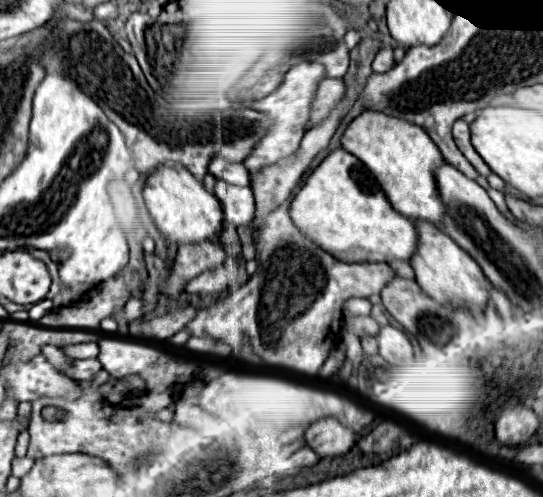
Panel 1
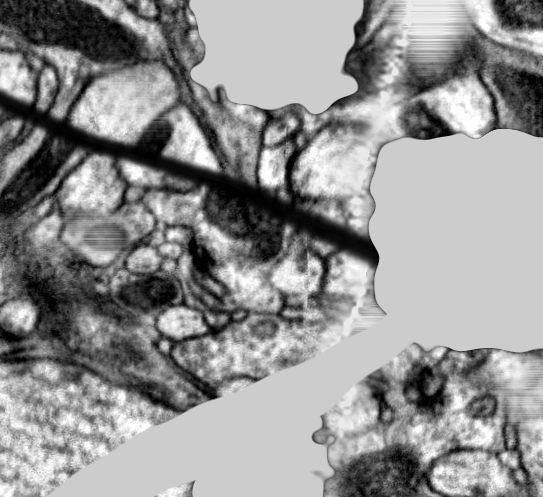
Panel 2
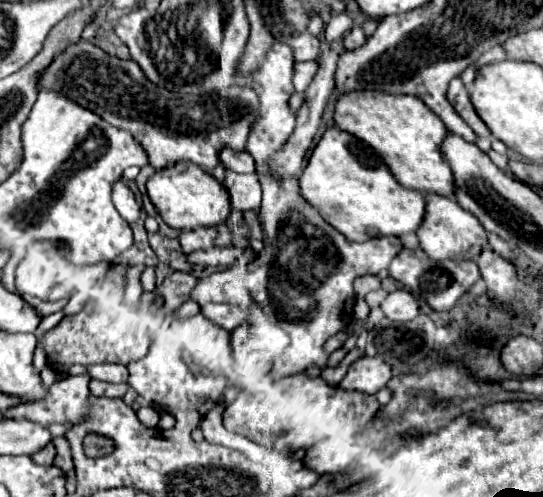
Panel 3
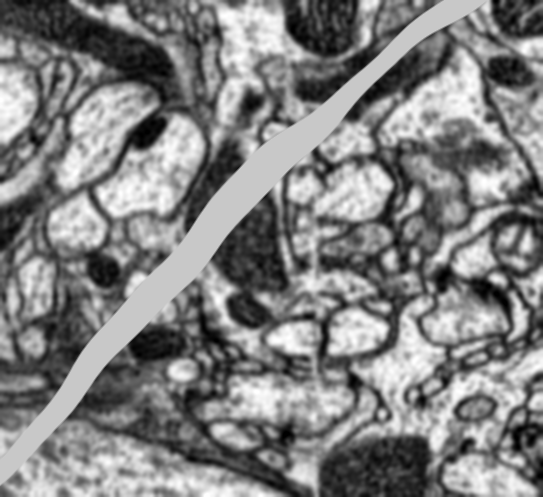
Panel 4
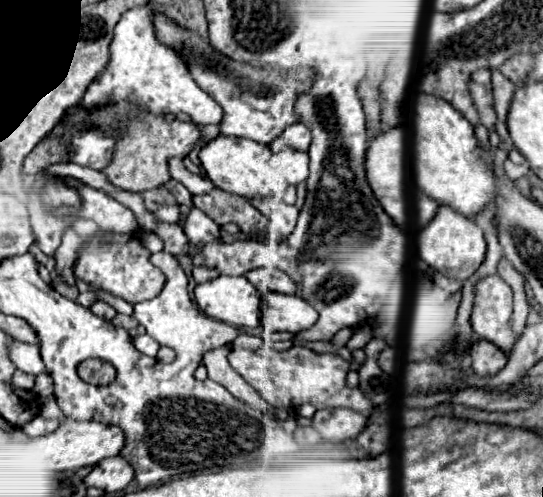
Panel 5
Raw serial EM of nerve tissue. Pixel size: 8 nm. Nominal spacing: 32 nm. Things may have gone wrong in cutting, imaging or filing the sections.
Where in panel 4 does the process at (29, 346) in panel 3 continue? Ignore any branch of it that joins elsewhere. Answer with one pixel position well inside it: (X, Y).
(397, 467)

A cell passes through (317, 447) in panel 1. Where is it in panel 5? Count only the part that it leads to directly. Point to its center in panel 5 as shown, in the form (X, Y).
(335, 425)

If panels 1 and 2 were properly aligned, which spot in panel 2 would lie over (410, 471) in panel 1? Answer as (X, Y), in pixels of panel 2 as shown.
(149, 420)

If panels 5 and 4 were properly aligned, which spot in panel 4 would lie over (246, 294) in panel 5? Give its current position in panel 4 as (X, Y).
(337, 323)

